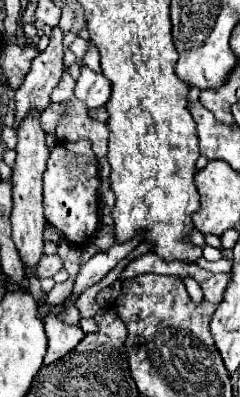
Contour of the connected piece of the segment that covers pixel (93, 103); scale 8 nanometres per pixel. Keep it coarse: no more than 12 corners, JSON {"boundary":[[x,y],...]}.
{"boundary":[[82,68],[74,94],[88,108],[110,98],[110,82]]}

